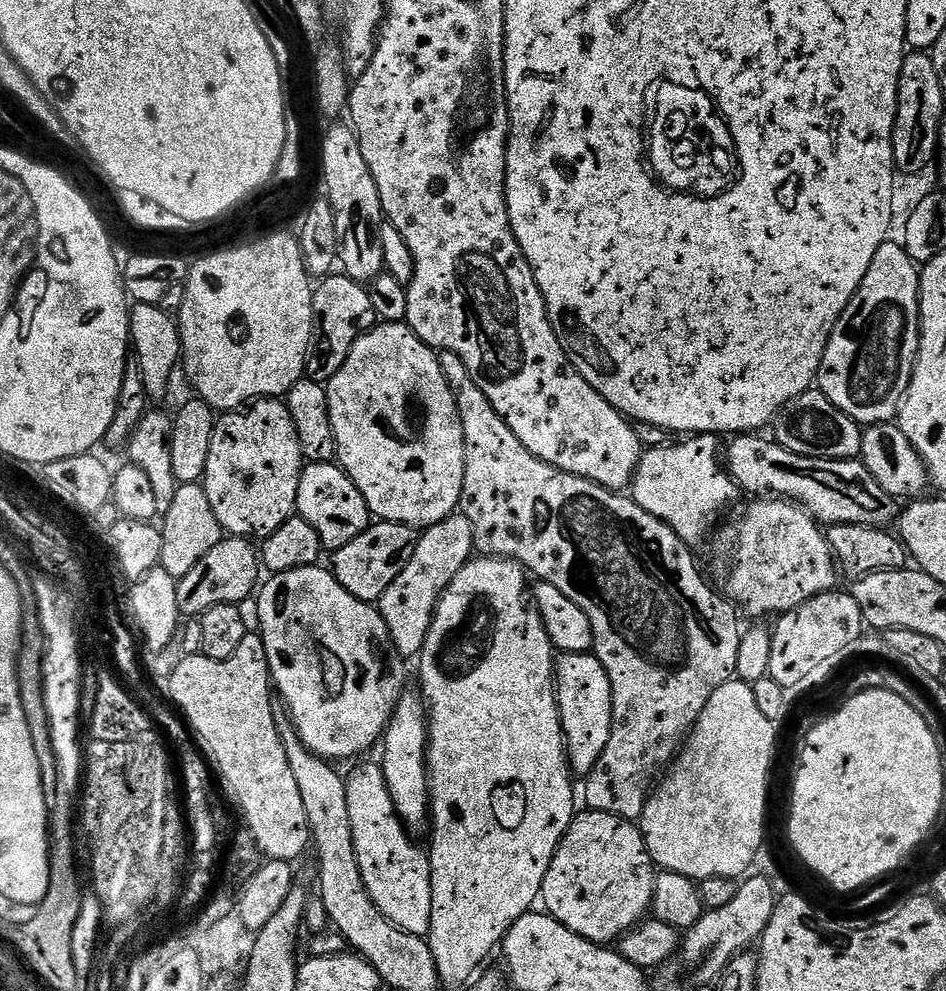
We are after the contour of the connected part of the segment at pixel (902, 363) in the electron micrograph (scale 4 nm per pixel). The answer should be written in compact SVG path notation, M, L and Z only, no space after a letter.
M886 242L878 246L862 286L850 298L828 339L818 373L818 390L861 426L886 424L897 419L900 403L910 386L916 355L920 349L920 274L921 269L906 254L903 243Z

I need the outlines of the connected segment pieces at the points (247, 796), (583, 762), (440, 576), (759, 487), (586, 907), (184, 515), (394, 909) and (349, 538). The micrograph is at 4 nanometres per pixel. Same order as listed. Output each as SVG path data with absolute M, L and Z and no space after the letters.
M249 634L242 638L242 646L238 646L238 650L234 650L234 654L225 660L212 660L203 654L186 655L168 680L167 695L172 695L179 715L190 725L219 783L220 780L224 783L225 790L240 807L244 815L243 823L254 836L261 853L269 860L296 862L304 851L309 851L312 835L306 818L306 806L302 806L302 793L298 791L298 782L290 770L290 762L286 762L286 750L278 734L276 708L272 704L274 685L268 671L264 637Z
M592 652L582 654L559 653L555 657L556 701L564 731L564 743L568 749L568 767L577 777L587 777L590 770L602 758L606 742L612 733L612 691L610 678Z
M462 514L448 516L442 522L420 532L418 546L414 555L406 562L406 570L390 582L390 590L382 594L378 607L386 622L391 647L400 656L419 657L430 630L430 622L436 613L440 595L450 586L454 574L462 570L474 556L474 530Z
M736 434L722 452L722 463L736 483L741 493L749 492L752 498L783 498L801 504L808 513L821 525L861 524L871 528L884 528L895 521L898 516L897 501L878 482L874 482L874 474L866 470L859 459L855 460L823 460L822 458L806 458L786 450L775 439L764 437L764 434Z
M584 810L566 830L550 862L550 870L546 870L542 908L549 916L562 922L562 926L574 930L574 934L595 944L608 946L619 941L649 915L657 875L657 865L648 852L643 834L633 821L614 814Z
M203 483L182 484L177 487L174 494L174 502L170 502L170 510L162 513L162 554L160 555L159 567L166 570L175 580L180 581L218 542L225 539L224 527L214 518L214 509L210 506L210 498L206 498L206 490Z
M379 763L362 764L347 775L345 784L352 841L358 854L362 882L374 906L382 910L395 928L427 937L432 917L432 867L428 852L410 840L410 834L396 812L383 767Z
M305 463L298 482L298 498L295 515L301 516L318 534L321 549L329 553L337 552L346 542L354 542L374 523L374 517L366 506L366 498L339 463Z

